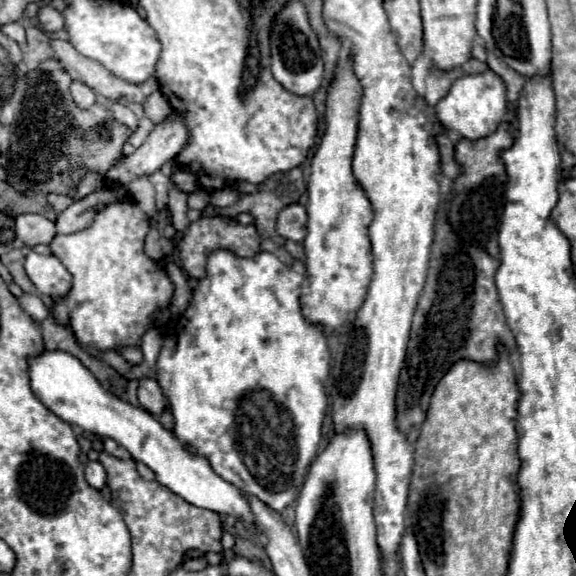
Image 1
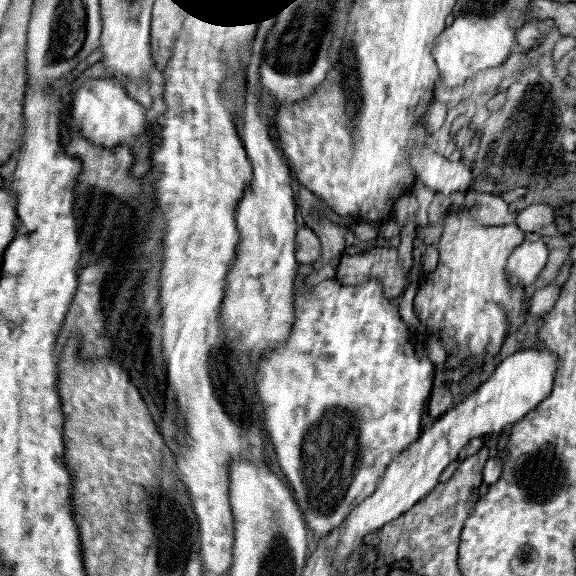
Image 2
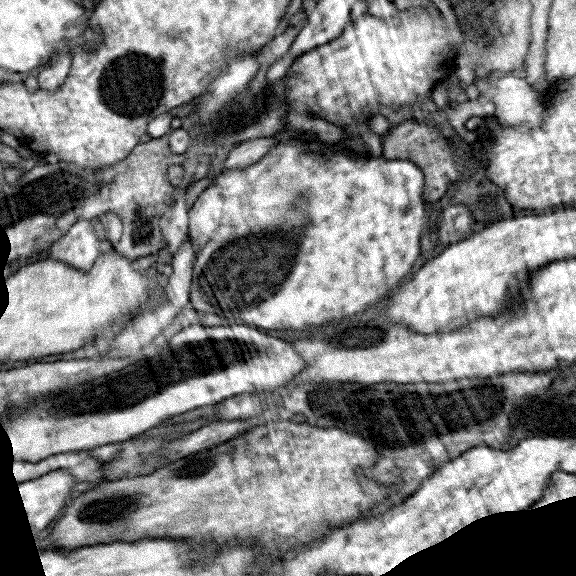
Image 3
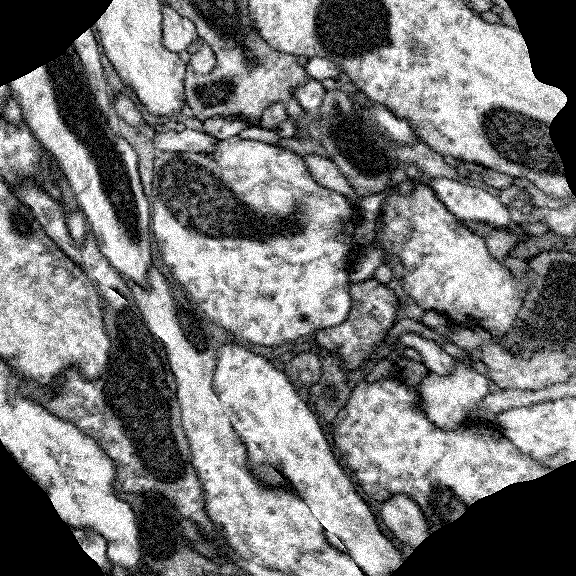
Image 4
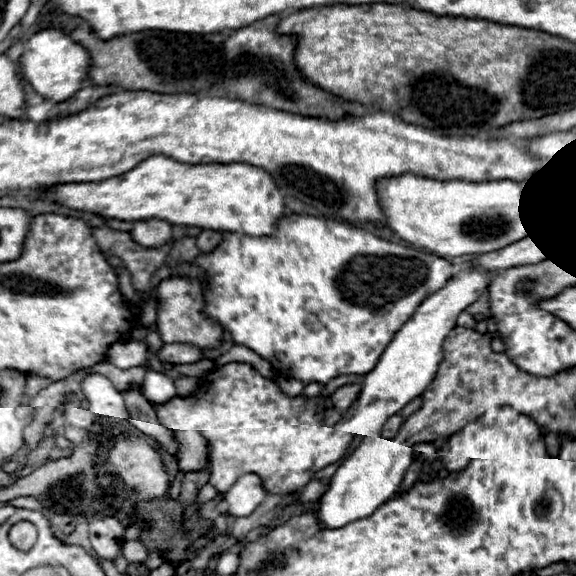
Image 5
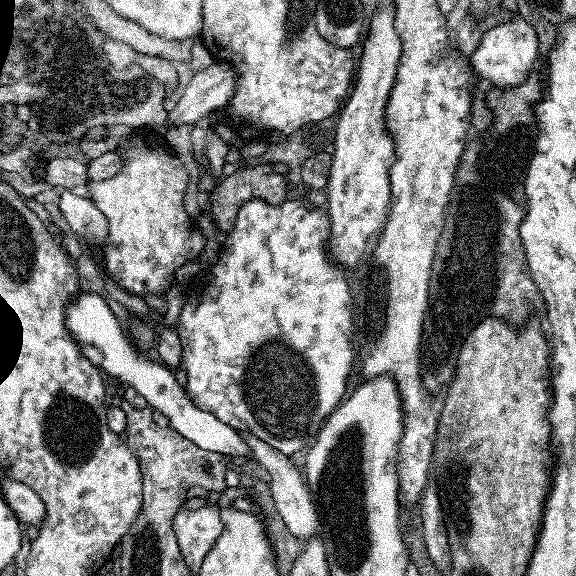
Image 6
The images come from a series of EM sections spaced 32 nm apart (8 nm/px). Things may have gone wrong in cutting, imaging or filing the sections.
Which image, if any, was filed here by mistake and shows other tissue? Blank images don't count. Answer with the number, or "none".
none

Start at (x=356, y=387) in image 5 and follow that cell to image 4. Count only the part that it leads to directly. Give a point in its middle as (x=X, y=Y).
(x=325, y=173)

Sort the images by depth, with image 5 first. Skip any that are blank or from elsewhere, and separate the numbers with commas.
5, 2, 1, 6, 3, 4

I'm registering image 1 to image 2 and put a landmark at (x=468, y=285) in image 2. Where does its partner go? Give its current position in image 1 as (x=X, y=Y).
(x=111, y=282)

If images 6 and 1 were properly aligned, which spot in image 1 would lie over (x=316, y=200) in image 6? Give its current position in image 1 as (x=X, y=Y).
(x=294, y=255)

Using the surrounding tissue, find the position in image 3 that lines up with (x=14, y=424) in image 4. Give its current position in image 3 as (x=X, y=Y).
(x=408, y=536)

